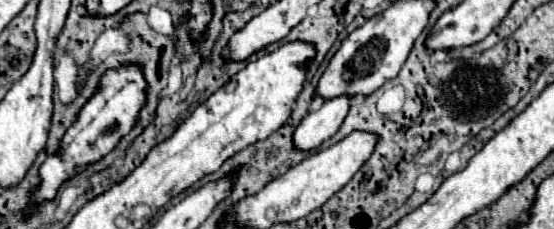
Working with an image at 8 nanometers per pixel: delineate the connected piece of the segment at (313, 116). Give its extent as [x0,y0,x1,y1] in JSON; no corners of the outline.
[293,97,349,151]

